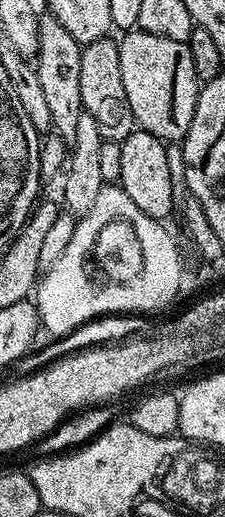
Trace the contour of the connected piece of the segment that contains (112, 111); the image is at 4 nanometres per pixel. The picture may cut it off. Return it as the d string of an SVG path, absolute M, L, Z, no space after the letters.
M113 38L96 40L84 45L79 62L79 94L83 94L85 115L95 118L101 128L101 139L125 140L137 128L137 119L131 114L127 90L123 90L123 74L119 71L118 41Z

